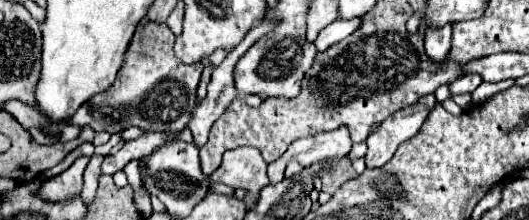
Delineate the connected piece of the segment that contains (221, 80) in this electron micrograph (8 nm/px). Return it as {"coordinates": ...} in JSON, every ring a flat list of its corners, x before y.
{"coordinates":[[263,19,257,27,253,27,253,29,245,35,245,39,243,39,243,41,223,59,223,63,213,71,211,83,209,83,209,87,207,87,207,97,199,103,199,107,195,107,193,117,191,117,189,125,187,125,187,127,191,129,191,133,193,133,193,137,195,137,195,145,197,145,197,147,201,147,203,143,207,143,207,135,209,135,213,123,227,111,229,103,233,103,233,99,237,97,237,89,233,89,233,67,237,65,237,61,241,59,241,55,245,55,245,51,247,51,257,39,261,39,261,35,267,35,273,27,277,27,277,19]]}

